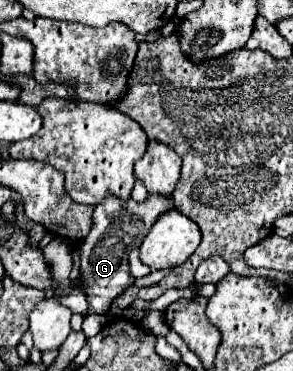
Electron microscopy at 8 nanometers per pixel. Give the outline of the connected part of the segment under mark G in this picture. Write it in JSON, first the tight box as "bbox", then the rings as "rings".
{"bbox":[79,195,173,315],"rings":[[[107,195],[103,203],[99,203],[93,211],[93,229],[91,233],[83,239],[83,245],[79,247],[81,251],[81,273],[83,273],[83,283],[87,285],[85,295],[89,301],[89,313],[97,315],[109,315],[109,307],[113,299],[117,299],[127,287],[133,285],[133,277],[129,273],[127,257],[129,251],[137,249],[153,223],[173,207],[171,197],[165,195],[149,195],[145,201],[135,201],[135,199],[119,199],[115,195]]]}

